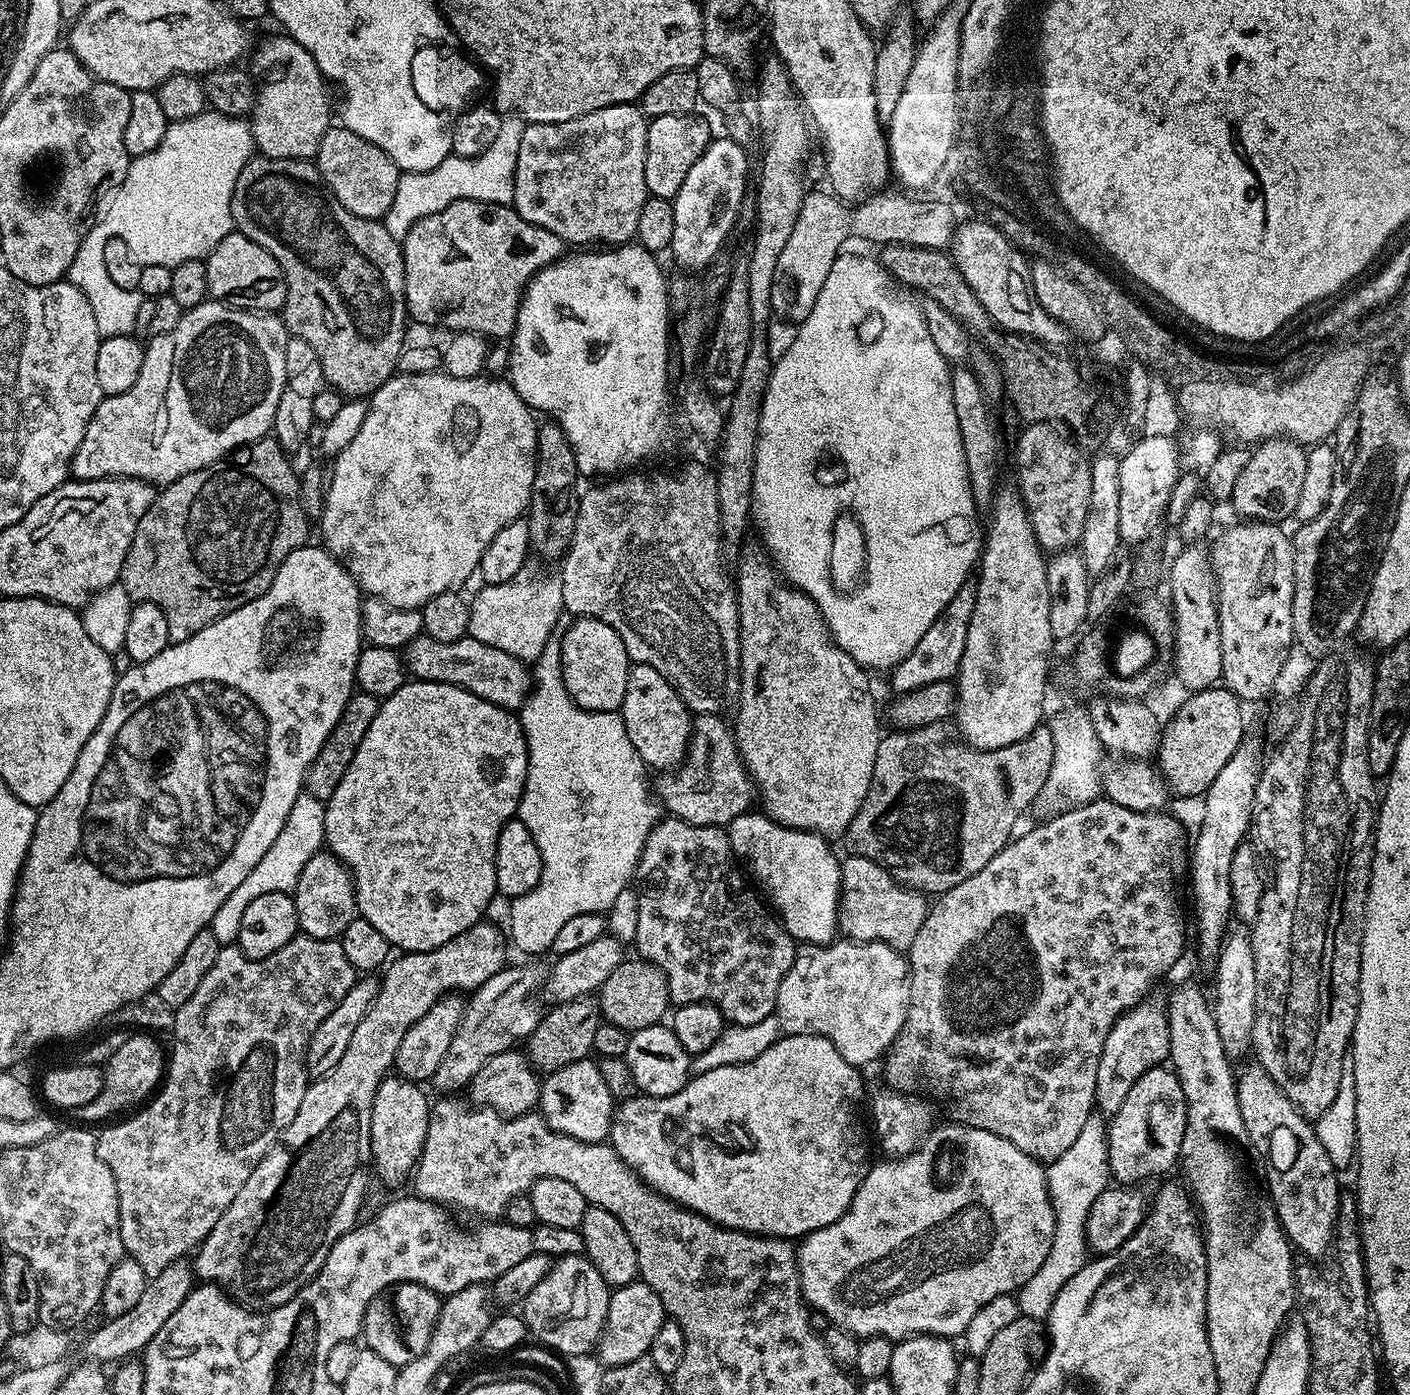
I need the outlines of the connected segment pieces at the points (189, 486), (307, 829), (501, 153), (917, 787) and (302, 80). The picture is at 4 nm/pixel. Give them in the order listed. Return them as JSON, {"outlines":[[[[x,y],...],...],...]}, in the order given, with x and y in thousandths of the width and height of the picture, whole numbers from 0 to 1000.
{"outlines":[[[[188,314],[181,315],[172,321],[168,321],[166,324],[162,324],[158,330],[153,330],[149,334],[143,337],[138,337],[129,343],[126,343],[123,347],[114,349],[106,366],[101,368],[101,374],[98,374],[98,380],[95,380],[95,386],[92,389],[92,394],[89,394],[89,403],[87,403],[87,409],[84,418],[92,426],[95,432],[109,432],[112,437],[118,442],[118,449],[121,452],[121,459],[123,462],[128,462],[135,458],[138,454],[140,454],[146,449],[149,449],[155,443],[174,434],[180,429],[189,426],[203,400],[209,394],[216,392],[219,389],[218,376],[219,370],[215,367],[212,359],[213,343],[211,336],[207,336],[205,325],[199,321],[199,318],[195,314]]],[[[218,566],[213,567],[213,571],[209,572],[209,578],[206,578],[206,584],[203,584],[203,592],[200,592],[200,596],[198,596],[197,601],[194,601],[191,609],[186,612],[183,621],[180,621],[180,624],[174,627],[169,638],[166,638],[166,641],[163,641],[163,644],[160,644],[157,649],[155,649],[155,655],[152,655],[149,665],[152,672],[155,672],[157,678],[164,677],[167,674],[169,667],[172,664],[172,655],[174,655],[174,649],[177,649],[180,644],[183,644],[185,641],[195,639],[209,640],[211,629],[214,627],[217,618],[220,618],[220,615],[223,615],[223,612],[230,607],[231,581],[230,578],[230,574],[223,572],[223,569],[220,569]]],[[[363,82],[355,85],[353,99],[342,111],[328,113],[323,110],[317,112],[313,117],[304,123],[287,123],[282,130],[279,145],[271,156],[277,171],[286,173],[297,158],[311,151],[316,151],[323,143],[344,143],[348,146],[362,147],[365,139],[365,125],[367,116],[367,106],[370,105],[370,96],[373,89],[368,83]]],[[[674,518],[660,519],[658,520],[651,520],[650,522],[642,522],[640,523],[633,523],[625,527],[624,534],[623,535],[623,543],[620,543],[620,555],[618,556],[618,563],[609,581],[609,584],[604,588],[603,600],[604,599],[604,610],[609,614],[613,614],[620,618],[623,618],[626,622],[632,625],[635,631],[639,634],[644,634],[645,637],[649,637],[656,641],[666,641],[672,639],[679,632],[685,632],[705,612],[708,612],[718,601],[719,596],[718,593],[723,588],[723,584],[734,575],[740,567],[740,561],[745,555],[745,549],[748,546],[748,526],[745,521],[738,520],[732,524],[730,528],[725,529],[725,532],[719,532],[716,535],[711,535],[705,538],[696,538],[696,536],[689,536],[684,533],[683,530],[679,527],[679,523]]],[[[204,24],[193,26],[187,29],[178,38],[178,54],[183,61],[182,65],[182,75],[177,81],[179,90],[179,102],[181,108],[186,112],[195,115],[221,115],[226,105],[233,92],[237,89],[237,75],[233,70],[233,58],[230,57],[228,50],[226,50],[226,44],[210,29]]]]}

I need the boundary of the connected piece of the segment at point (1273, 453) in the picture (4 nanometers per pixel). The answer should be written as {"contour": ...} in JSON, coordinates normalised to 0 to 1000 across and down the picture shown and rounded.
{"contour":[[[901,315],[891,318],[887,325],[872,356],[874,366],[883,373],[911,374],[913,370],[918,371],[923,346],[926,343],[928,325],[926,319],[917,315]]]}

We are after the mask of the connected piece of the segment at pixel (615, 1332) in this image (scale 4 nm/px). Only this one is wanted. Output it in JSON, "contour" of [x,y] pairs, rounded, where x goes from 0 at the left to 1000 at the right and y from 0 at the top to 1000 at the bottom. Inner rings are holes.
{"contour":[[[452,919],[442,920],[431,930],[431,946],[428,949],[428,956],[424,961],[424,970],[428,979],[449,976],[460,971],[460,966],[464,962],[464,956],[470,953],[472,946],[471,935],[468,929],[460,920]]]}

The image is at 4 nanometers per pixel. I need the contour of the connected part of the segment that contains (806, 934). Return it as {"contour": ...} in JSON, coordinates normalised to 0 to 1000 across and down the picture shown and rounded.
{"contour":[[[539,581],[521,586],[515,596],[520,611],[530,619],[530,624],[542,636],[541,642],[546,648],[548,644],[547,650],[562,673],[572,677],[591,676],[594,671],[597,619],[590,611],[589,604],[579,596],[558,594]]]}

